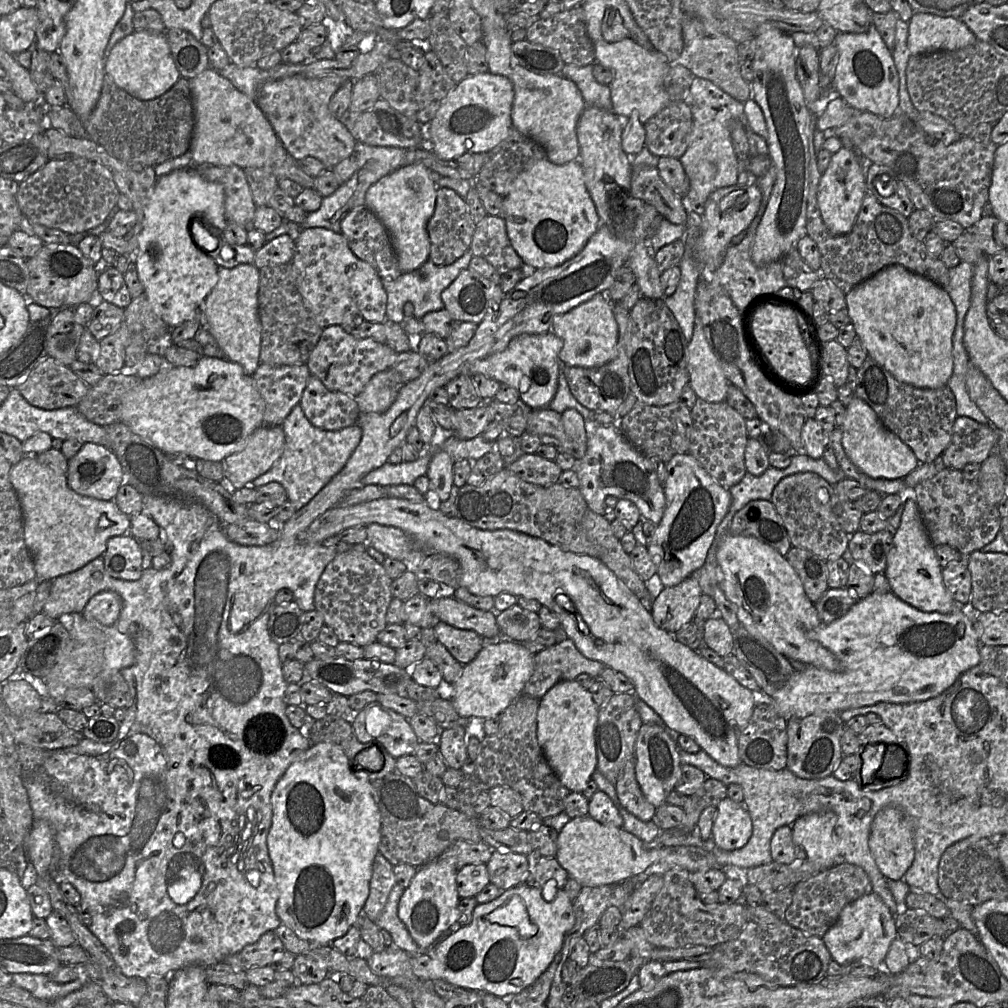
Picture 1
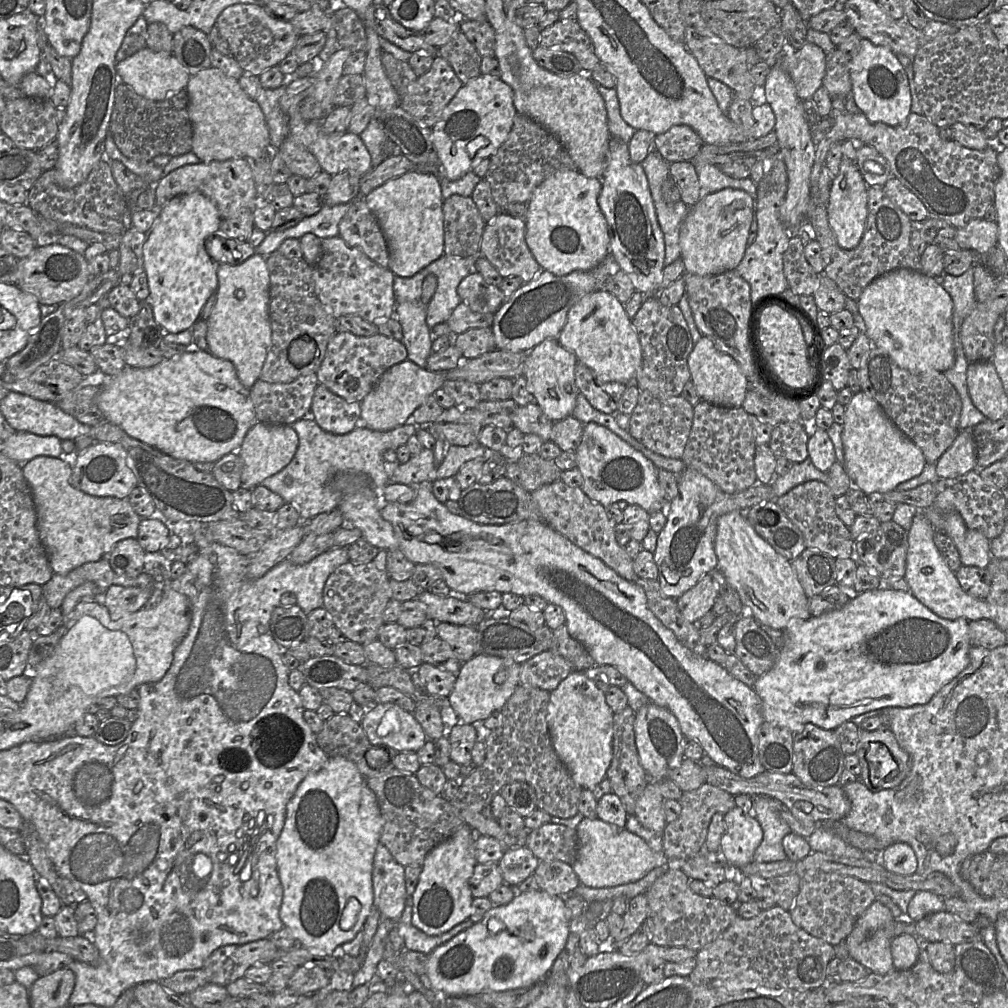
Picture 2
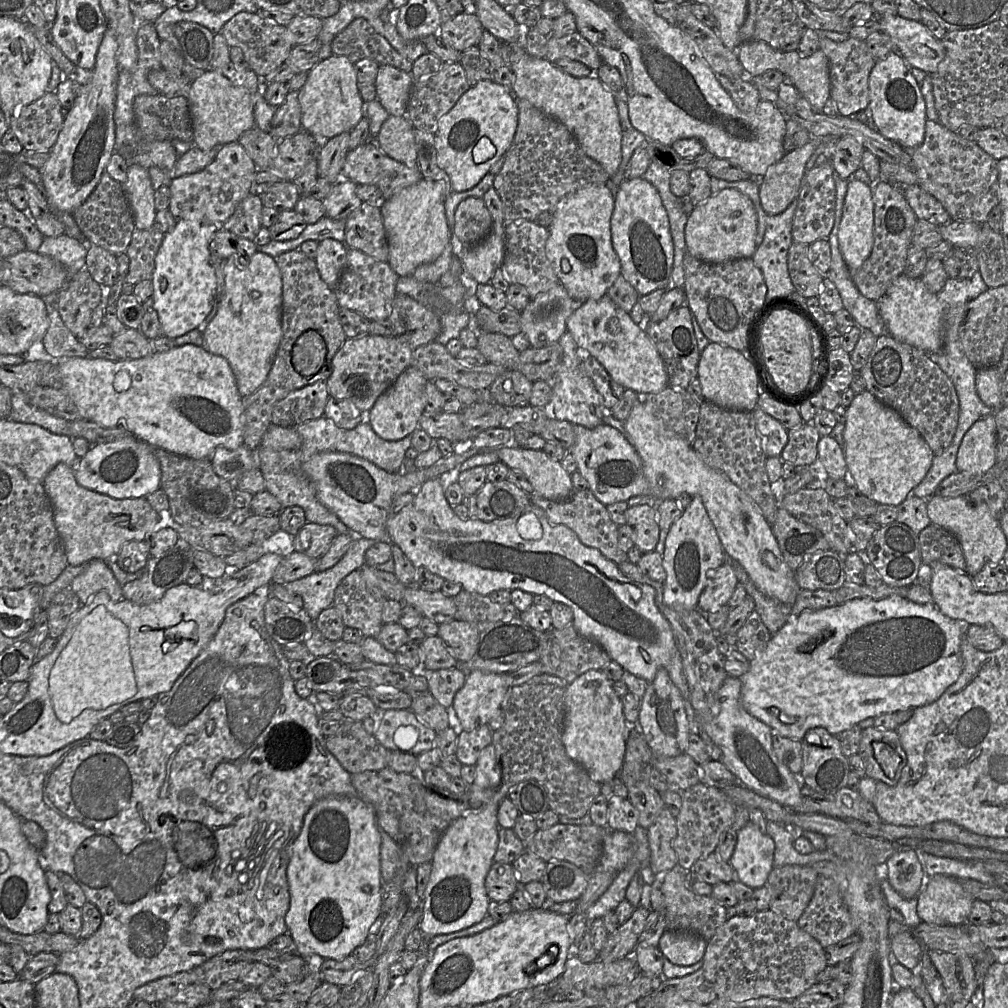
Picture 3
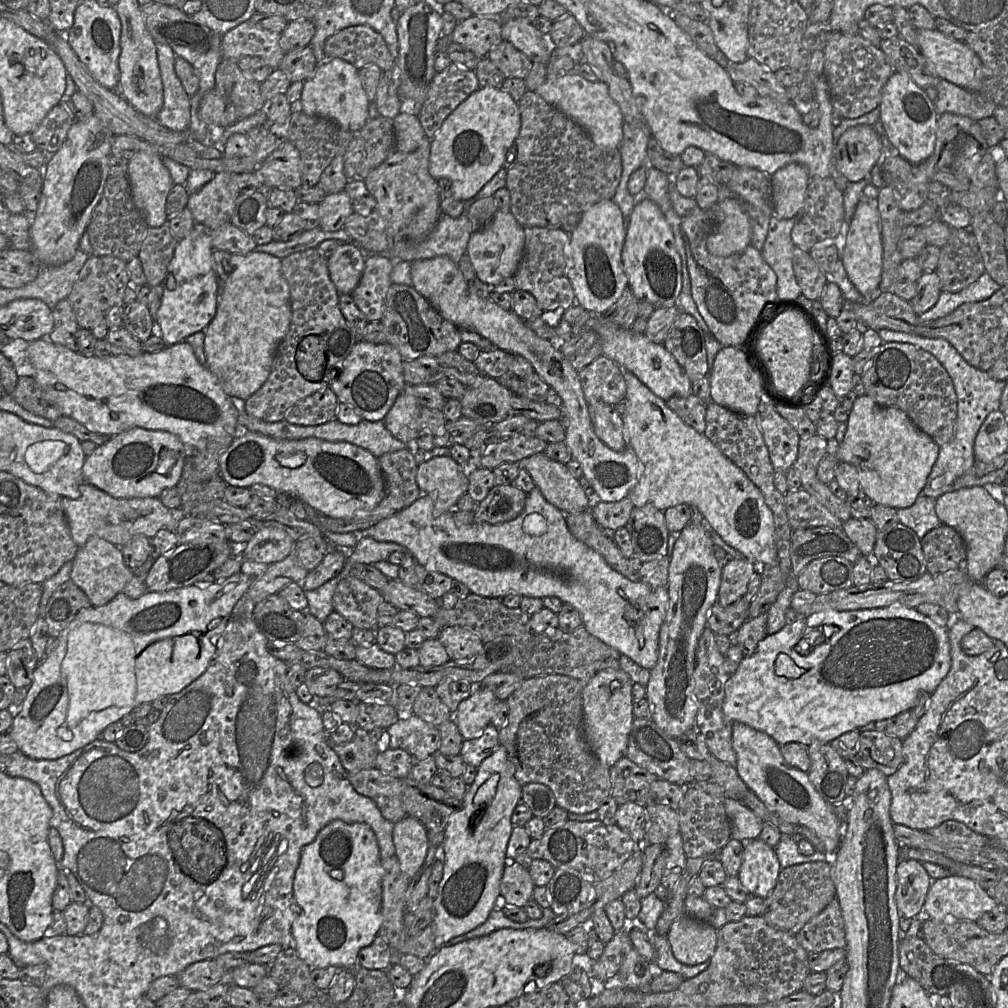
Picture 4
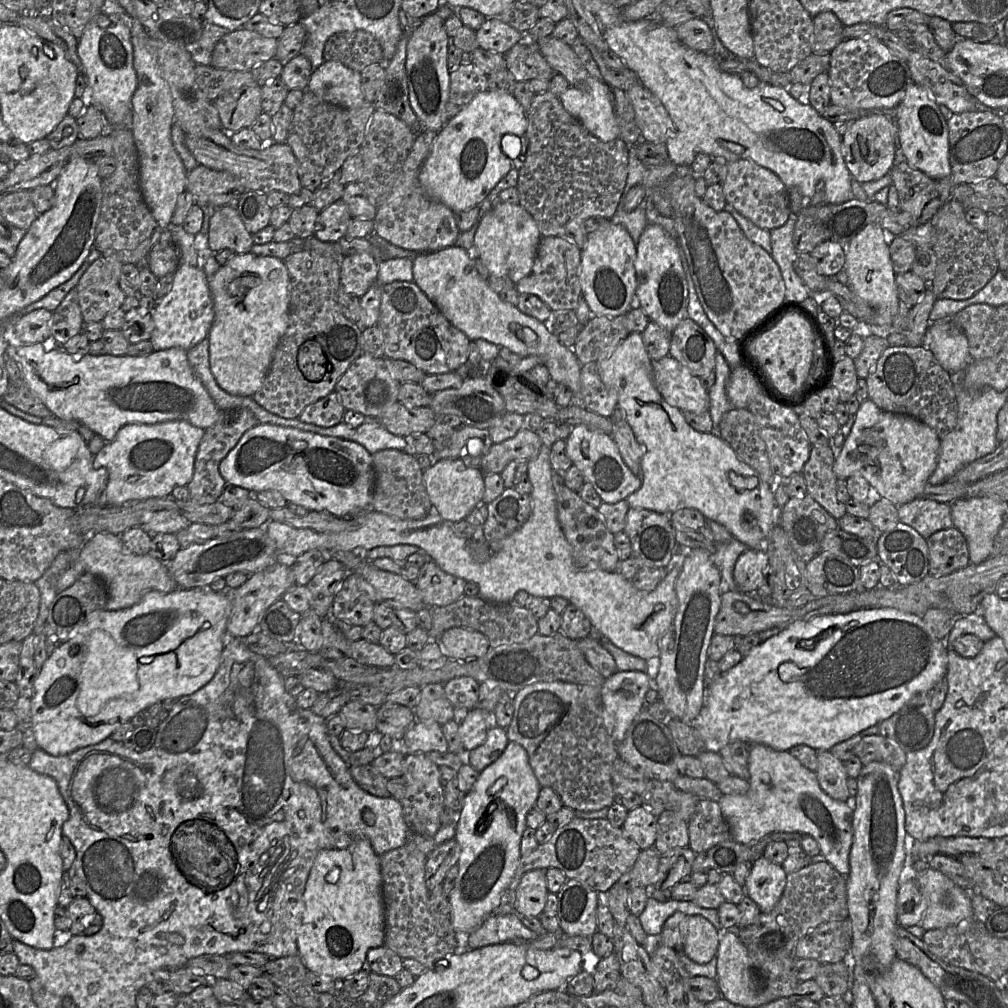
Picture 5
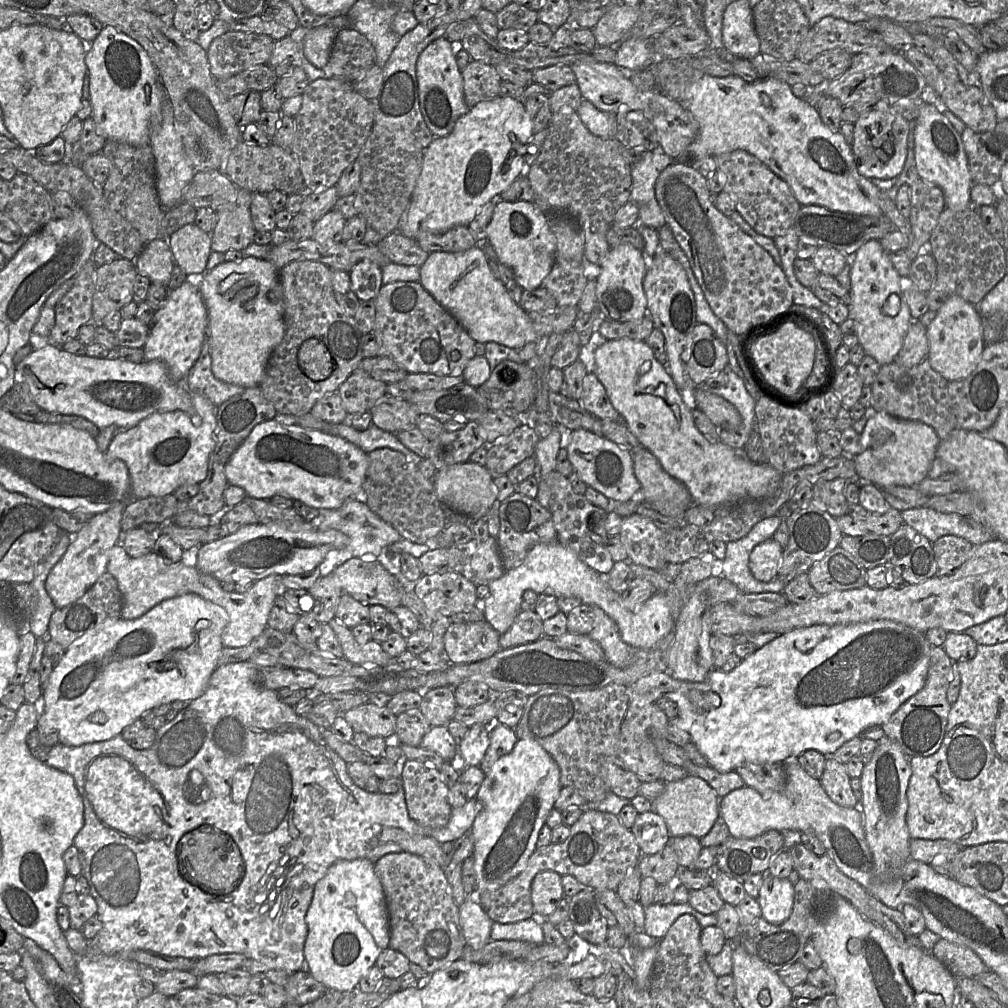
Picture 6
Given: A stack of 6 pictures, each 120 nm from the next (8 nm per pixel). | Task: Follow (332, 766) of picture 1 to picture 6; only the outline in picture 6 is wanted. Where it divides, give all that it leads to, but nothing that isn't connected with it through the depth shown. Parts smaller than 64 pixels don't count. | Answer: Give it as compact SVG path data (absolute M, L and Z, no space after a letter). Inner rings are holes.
M368 859L341 860L334 863L326 874L316 883L313 897L306 917L306 937L303 947L304 969L327 989L349 991L357 987L359 980L375 965L379 954L389 947L389 920L385 895L378 876L375 873L375 864Z

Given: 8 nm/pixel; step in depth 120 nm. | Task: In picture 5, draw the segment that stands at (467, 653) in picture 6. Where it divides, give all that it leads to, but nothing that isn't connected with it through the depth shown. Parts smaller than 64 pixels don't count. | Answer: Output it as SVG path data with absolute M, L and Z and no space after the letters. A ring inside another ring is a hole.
M460 627L450 628L438 640L442 653L449 660L472 661L483 657L490 649L482 633Z

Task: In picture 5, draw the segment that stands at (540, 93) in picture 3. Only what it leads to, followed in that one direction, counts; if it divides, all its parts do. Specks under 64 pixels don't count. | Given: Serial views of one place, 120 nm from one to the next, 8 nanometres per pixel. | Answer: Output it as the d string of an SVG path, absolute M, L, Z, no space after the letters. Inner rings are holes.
M588 76L580 86L570 86L559 99L565 110L599 140L619 138L611 87L606 83Z

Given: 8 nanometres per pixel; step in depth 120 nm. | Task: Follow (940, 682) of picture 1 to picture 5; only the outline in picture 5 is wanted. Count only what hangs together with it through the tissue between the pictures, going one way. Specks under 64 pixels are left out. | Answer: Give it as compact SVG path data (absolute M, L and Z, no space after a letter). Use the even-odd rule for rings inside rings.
M862 608L848 613L834 613L817 616L809 621L797 622L785 627L777 635L761 642L751 649L742 660L706 689L705 702L692 722L706 744L706 750L719 753L731 742L740 740L759 743L775 750L788 751L797 745L807 745L816 751L828 751L836 744L845 741L873 725L879 725L904 707L910 700L930 691L943 679L948 669L948 648L946 640L939 639L922 617L906 613L896 608Z

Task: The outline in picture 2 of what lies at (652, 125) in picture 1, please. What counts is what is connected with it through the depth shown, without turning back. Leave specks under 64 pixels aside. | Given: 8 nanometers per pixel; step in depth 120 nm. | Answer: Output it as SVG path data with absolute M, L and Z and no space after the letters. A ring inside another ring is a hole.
M675 125L668 131L655 135L653 148L668 163L692 161L704 142L698 133L687 125Z

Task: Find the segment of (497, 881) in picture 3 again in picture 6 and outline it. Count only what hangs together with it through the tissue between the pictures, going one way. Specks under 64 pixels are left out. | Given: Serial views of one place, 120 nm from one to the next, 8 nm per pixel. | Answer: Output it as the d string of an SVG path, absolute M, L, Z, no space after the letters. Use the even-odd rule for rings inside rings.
M543 871L535 876L531 885L531 899L534 916L539 920L551 915L563 897L560 874L554 871Z

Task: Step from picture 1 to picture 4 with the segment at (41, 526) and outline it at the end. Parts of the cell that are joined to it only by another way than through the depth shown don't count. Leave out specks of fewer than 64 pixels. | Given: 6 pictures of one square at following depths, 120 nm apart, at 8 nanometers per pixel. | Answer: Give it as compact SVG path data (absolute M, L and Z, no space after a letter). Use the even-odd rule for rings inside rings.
M88 483L81 484L79 490L81 495L78 499L65 497L61 499L71 537L78 547L83 546L93 536L100 537L118 547L122 547L135 536L143 535L151 539L160 530L176 532L179 519L158 498L115 498Z

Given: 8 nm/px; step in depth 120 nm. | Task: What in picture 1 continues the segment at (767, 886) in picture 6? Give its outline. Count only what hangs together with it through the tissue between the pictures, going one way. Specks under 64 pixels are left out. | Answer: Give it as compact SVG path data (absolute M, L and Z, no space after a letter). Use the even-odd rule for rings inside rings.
M727 796L716 809L712 827L712 840L716 846L726 851L745 846L753 832L752 820L745 805Z

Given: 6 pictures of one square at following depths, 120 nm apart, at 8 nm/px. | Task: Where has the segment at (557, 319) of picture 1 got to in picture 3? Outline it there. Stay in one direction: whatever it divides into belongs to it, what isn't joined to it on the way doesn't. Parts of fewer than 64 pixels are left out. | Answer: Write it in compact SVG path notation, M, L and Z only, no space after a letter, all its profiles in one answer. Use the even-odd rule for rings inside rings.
M607 295L598 300L576 302L567 319L567 331L577 346L596 358L614 381L639 395L658 393L668 387L665 364L644 326L632 321Z

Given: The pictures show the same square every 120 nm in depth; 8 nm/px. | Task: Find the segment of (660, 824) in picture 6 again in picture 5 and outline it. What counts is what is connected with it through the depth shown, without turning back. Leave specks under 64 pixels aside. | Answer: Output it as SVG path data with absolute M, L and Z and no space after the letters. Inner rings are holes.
M641 805L628 811L621 828L640 850L651 848L657 836L657 814Z

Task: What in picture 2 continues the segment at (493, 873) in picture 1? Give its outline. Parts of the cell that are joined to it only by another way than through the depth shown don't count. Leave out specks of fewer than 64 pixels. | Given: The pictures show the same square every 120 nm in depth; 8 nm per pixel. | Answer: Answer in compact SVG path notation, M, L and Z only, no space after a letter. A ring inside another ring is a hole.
M524 845L507 849L498 862L504 883L517 887L534 874L540 860Z

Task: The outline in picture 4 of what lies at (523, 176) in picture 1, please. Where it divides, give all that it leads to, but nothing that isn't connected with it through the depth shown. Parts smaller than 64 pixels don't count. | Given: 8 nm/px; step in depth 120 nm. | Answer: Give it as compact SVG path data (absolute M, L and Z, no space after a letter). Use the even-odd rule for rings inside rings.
M603 200L581 215L581 220L570 233L567 276L571 282L576 303L591 313L607 311L628 286L621 255L626 237L626 222L619 206L613 200Z

